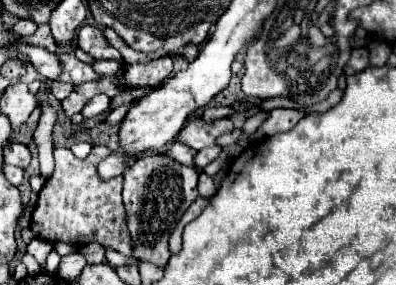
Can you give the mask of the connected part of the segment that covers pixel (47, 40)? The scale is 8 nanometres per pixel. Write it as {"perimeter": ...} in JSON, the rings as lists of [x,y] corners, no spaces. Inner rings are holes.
{"perimeter":[[[38,26],[38,30],[32,36],[24,36],[26,42],[34,44],[34,46],[44,46],[48,50],[58,50],[52,34],[50,34],[50,26]]]}

